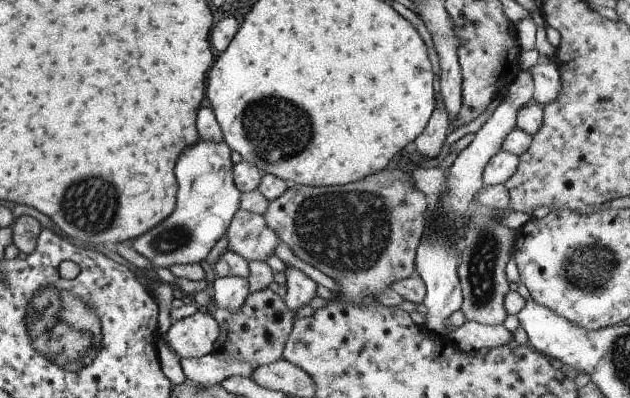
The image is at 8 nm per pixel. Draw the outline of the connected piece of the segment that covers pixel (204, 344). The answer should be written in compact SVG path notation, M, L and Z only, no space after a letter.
M195 307L191 315L172 321L165 334L179 358L192 359L211 353L219 327L205 308Z

